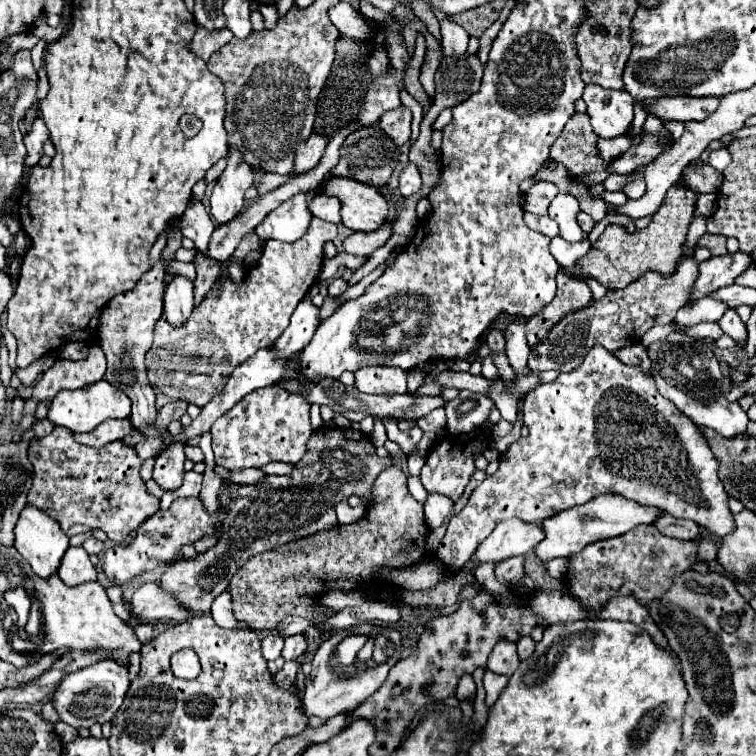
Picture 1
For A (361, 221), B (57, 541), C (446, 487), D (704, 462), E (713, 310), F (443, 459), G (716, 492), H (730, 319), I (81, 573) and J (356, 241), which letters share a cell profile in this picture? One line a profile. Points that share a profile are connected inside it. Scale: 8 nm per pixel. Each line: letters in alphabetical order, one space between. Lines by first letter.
A
B
C F
D G
E
H
I
J

